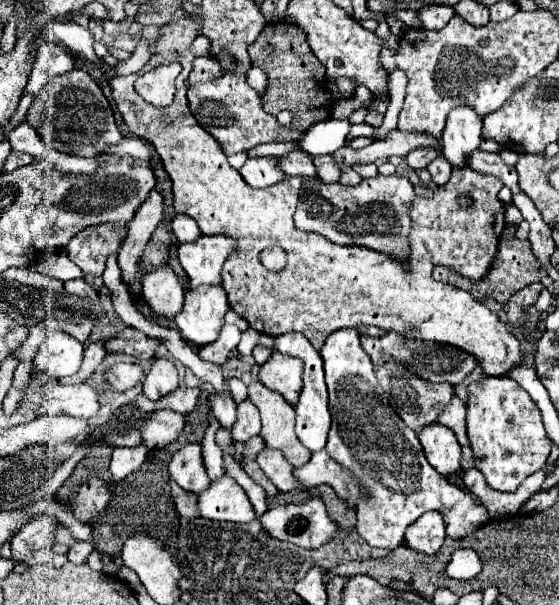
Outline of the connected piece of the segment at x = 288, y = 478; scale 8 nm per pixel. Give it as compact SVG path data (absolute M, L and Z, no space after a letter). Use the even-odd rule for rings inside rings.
M264 447L260 453L258 453L258 465L260 469L266 473L266 477L282 491L292 491L292 489L300 489L302 485L294 479L292 471L292 463L278 451L278 449L270 449L270 447Z

